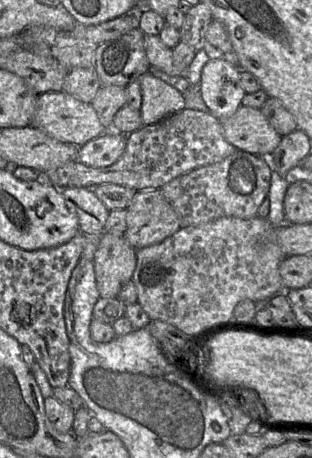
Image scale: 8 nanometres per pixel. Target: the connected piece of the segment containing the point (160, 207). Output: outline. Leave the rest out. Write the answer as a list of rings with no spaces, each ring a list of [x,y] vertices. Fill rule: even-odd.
[[[159,189],[136,192],[126,208],[124,237],[135,250],[160,243],[180,228],[176,212]]]

